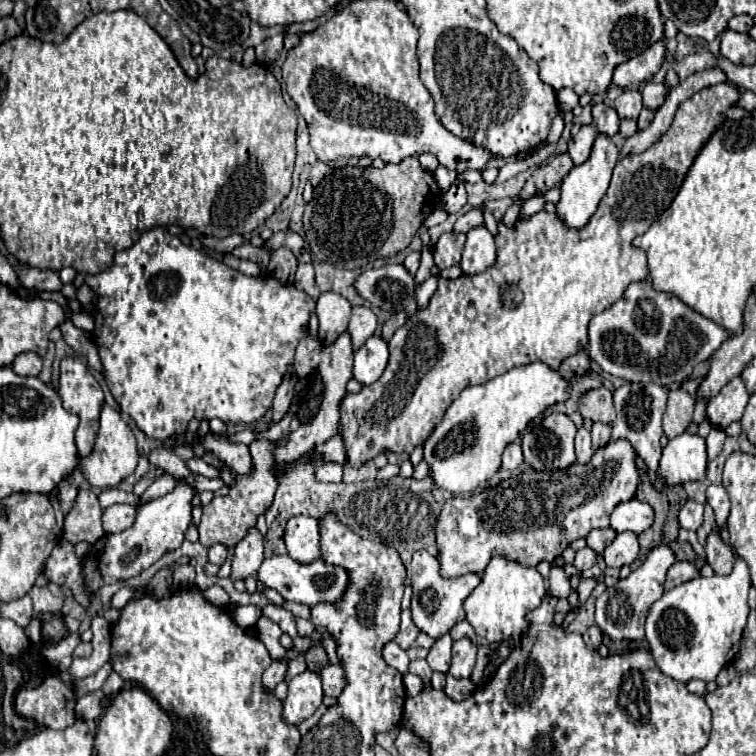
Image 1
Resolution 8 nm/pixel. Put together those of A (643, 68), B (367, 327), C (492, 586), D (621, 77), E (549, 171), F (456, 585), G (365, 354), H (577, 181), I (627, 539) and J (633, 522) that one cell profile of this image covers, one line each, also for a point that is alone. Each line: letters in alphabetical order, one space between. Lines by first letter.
A D
B
C
E
F
G
H
I
J

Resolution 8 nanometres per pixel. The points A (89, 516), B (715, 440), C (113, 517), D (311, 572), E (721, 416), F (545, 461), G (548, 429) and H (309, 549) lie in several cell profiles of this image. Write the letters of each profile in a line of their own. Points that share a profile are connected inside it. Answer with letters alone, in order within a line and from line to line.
A
B
C
D
E
F G
H

